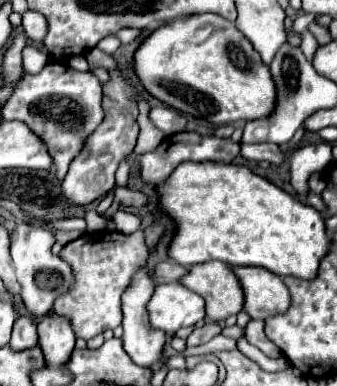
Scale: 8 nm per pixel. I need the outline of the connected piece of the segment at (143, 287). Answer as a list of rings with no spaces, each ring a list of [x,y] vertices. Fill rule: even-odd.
[[[144,266],[138,268],[138,272],[132,276],[132,282],[128,286],[128,290],[124,290],[122,294],[122,312],[124,312],[124,320],[122,320],[122,328],[124,328],[124,334],[122,334],[122,342],[124,342],[124,350],[128,352],[128,356],[138,364],[138,366],[152,366],[154,362],[160,360],[160,354],[162,354],[162,348],[166,344],[166,334],[152,328],[150,320],[148,320],[148,310],[146,310],[146,304],[148,300],[152,298],[154,294],[154,288],[156,288],[156,282],[152,280],[150,276],[150,270]]]

